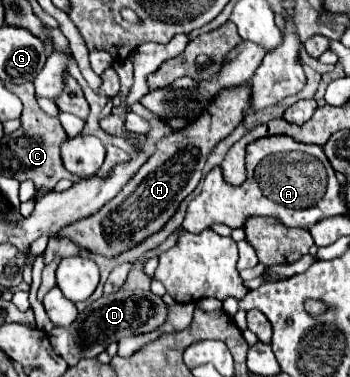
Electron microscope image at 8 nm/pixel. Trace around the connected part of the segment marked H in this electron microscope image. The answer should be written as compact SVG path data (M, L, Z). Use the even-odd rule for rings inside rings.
M246 85L246 89L238 89L238 93L222 93L222 97L218 97L218 101L210 105L210 113L202 113L202 117L198 117L198 121L194 121L194 125L190 125L186 133L170 133L168 137L164 137L156 145L156 151L150 155L146 165L142 165L134 179L124 185L118 197L110 199L98 213L66 225L56 235L68 237L80 247L94 249L96 253L112 257L142 241L150 233L162 229L164 223L174 215L178 205L184 201L184 197L188 197L196 189L210 149L220 139L232 133L232 129L242 121L242 113L248 107L250 85Z

